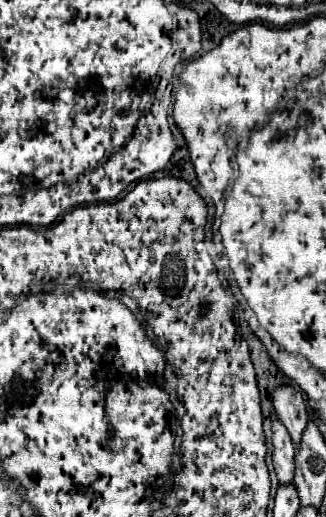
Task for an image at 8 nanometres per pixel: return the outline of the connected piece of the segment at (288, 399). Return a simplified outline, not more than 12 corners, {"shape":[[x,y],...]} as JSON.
{"shape":[[293,386],[273,394],[277,418],[295,448],[309,422],[303,394]]}

